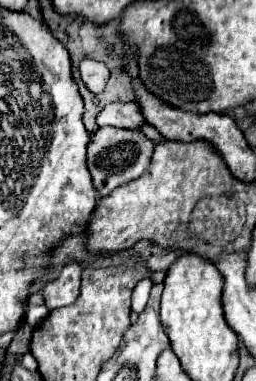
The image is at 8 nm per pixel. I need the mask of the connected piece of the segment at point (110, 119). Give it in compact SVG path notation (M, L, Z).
M109 103L99 111L97 125L113 125L123 129L137 129L143 123L143 115L139 113L139 107L135 103Z

